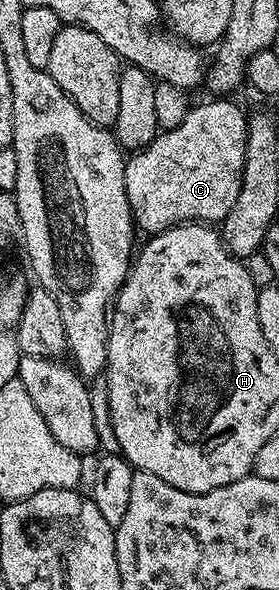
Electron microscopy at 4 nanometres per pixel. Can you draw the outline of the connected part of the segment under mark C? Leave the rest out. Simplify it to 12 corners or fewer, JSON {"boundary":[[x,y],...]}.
{"boundary":[[210,98],[126,161],[146,234],[220,222],[247,113]]}

